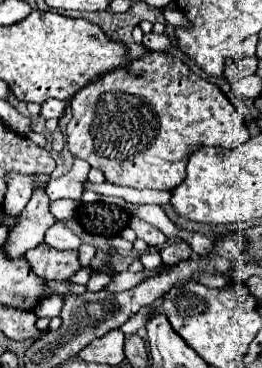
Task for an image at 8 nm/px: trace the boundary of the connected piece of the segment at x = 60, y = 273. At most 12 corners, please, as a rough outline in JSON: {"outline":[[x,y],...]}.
{"outline":[[45,242],[29,250],[33,272],[67,280],[81,268],[77,252]]}

